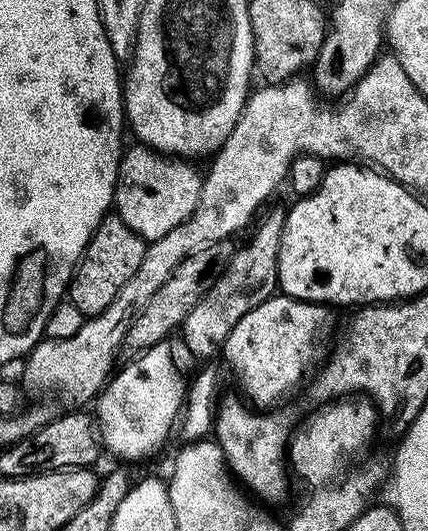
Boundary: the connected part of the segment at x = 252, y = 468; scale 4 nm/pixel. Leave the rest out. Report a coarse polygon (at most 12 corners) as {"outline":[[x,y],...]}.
{"outline":[[229,398],[212,433],[262,503],[289,490],[289,418]]}

